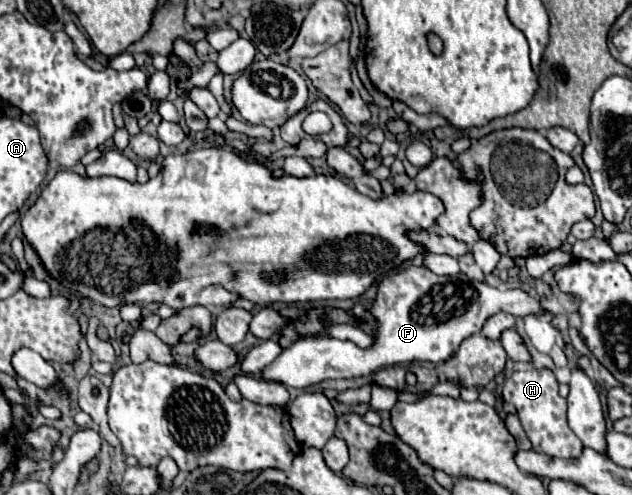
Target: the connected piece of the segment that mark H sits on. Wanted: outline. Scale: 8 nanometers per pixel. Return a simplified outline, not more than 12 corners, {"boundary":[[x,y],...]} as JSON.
{"boundary":[[550,369],[504,381],[536,453],[578,457],[567,401]]}

